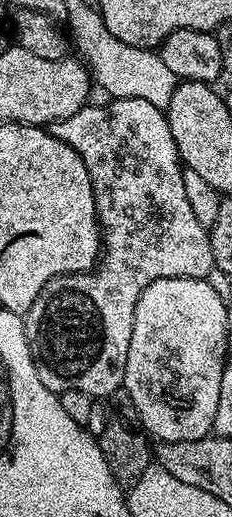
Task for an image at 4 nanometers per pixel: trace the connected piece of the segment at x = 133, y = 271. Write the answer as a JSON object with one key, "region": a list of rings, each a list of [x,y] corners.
{"region":[[[112,99],[109,105],[89,103],[61,121],[53,121],[51,133],[66,143],[86,163],[92,180],[96,220],[100,223],[102,252],[98,264],[86,273],[66,273],[44,284],[44,290],[23,314],[38,379],[54,394],[82,391],[94,399],[108,399],[124,384],[126,355],[134,331],[138,299],[150,283],[167,277],[207,278],[215,266],[209,230],[194,215],[186,199],[185,166],[174,141],[165,110],[146,99]]]}

